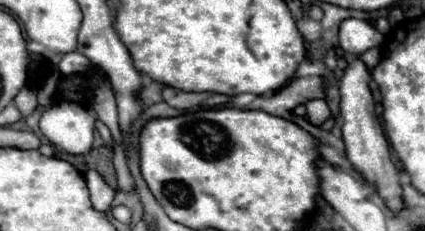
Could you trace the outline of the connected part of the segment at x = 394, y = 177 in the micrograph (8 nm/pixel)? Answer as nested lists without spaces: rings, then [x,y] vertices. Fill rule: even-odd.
[[[355,59],[347,65],[339,91],[341,91],[341,123],[343,123],[341,129],[343,129],[347,157],[353,165],[353,169],[365,181],[371,181],[371,185],[375,185],[375,189],[377,189],[379,197],[385,201],[387,209],[391,213],[399,213],[399,209],[403,209],[403,201],[405,201],[403,187],[399,183],[399,171],[389,159],[387,139],[383,135],[383,129],[381,129],[377,117],[373,115],[375,101],[373,101],[371,91],[369,91],[369,71],[359,59]]]

